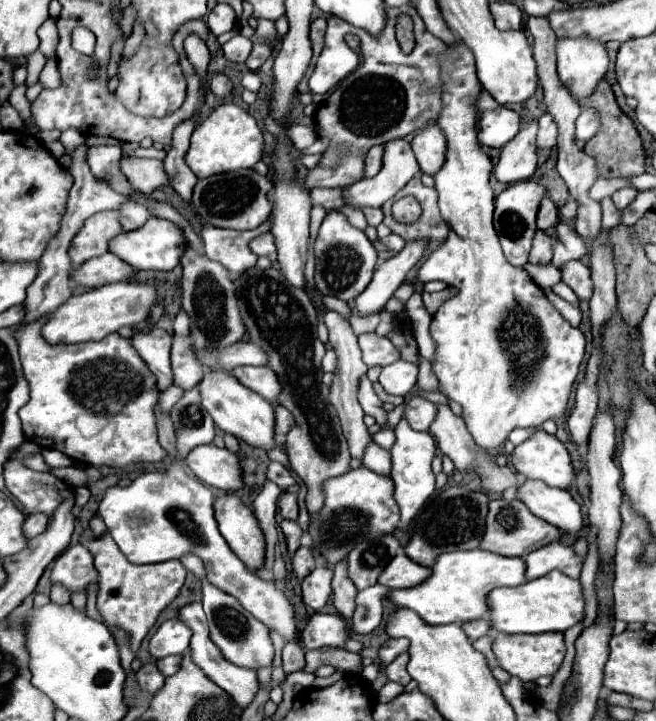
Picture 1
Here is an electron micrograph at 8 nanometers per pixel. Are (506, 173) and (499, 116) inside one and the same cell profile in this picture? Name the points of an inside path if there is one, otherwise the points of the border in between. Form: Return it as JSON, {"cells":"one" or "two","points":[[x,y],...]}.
{"cells":"two","points":[[500,150],[511,139],[514,139],[514,136],[519,133],[523,124]]}

